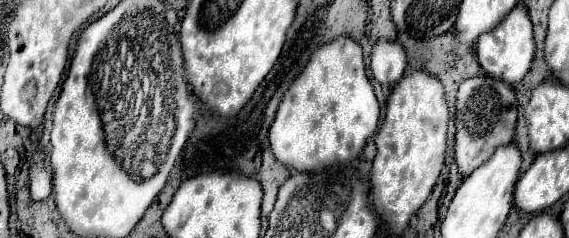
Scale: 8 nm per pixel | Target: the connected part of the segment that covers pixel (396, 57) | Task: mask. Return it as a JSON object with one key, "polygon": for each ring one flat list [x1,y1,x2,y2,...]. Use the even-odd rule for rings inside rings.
{"polygon":[[378,41,370,55,372,75,382,85,394,85,406,69,406,53,400,43,394,41]]}

